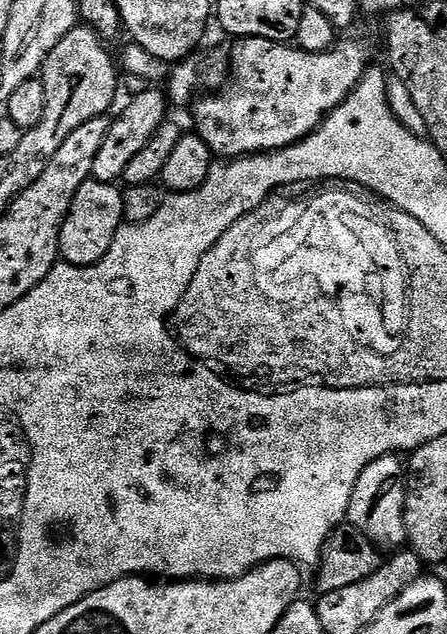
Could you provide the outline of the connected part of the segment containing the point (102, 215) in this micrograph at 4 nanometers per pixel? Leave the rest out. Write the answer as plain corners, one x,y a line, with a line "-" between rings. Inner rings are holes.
94,181
83,183
71,199
71,207
65,216
63,227
59,231
59,257
66,265
94,265
111,251
111,243
121,230
125,221
123,215
123,192
112,181

